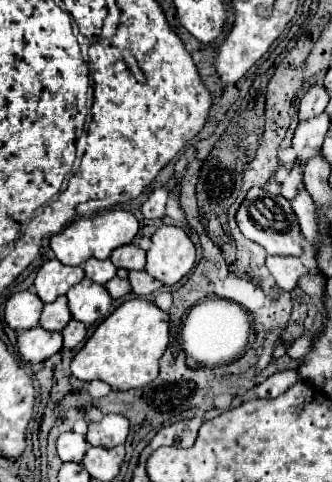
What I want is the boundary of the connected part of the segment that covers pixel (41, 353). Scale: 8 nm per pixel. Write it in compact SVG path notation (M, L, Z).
M40 325L18 333L18 351L28 363L42 363L62 349L62 333L46 331Z

